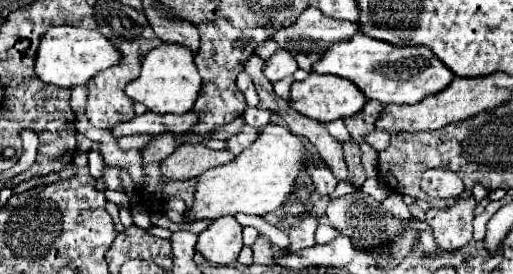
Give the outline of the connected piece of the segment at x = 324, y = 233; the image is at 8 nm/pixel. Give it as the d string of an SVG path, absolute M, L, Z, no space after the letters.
M320 224L316 230L315 241L316 244L327 244L331 242L334 238L340 236L340 232L332 228L327 224Z

